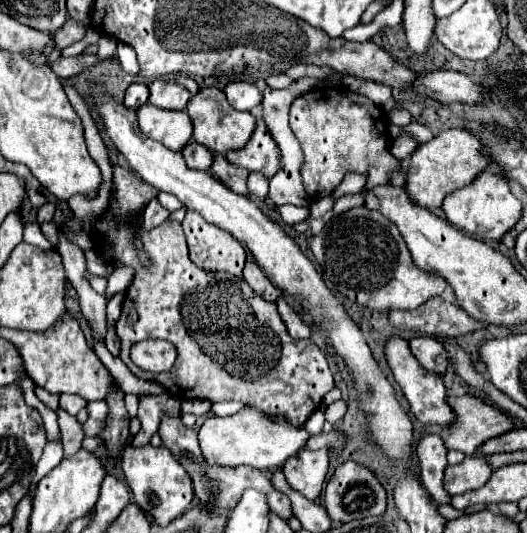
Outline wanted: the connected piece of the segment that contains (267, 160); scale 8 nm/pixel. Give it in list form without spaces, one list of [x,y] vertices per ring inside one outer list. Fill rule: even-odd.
[[[263,118],[257,120],[249,142],[239,150],[229,150],[225,156],[229,156],[229,162],[233,162],[235,166],[253,168],[267,178],[273,178],[273,174],[277,174],[281,168],[281,150],[271,138]]]

